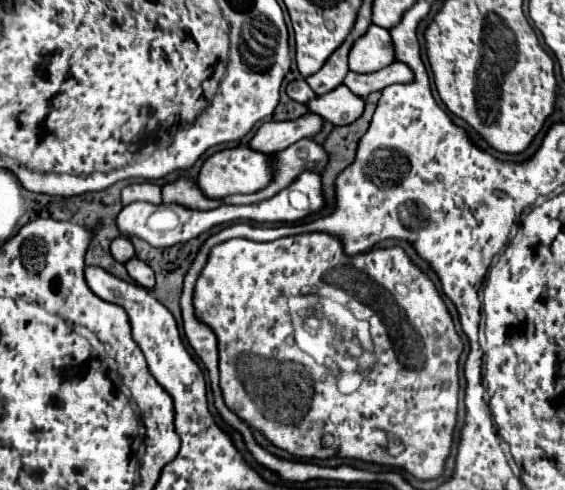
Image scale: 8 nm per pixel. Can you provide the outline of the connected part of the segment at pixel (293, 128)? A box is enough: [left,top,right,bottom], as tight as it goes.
[249,112,323,154]

